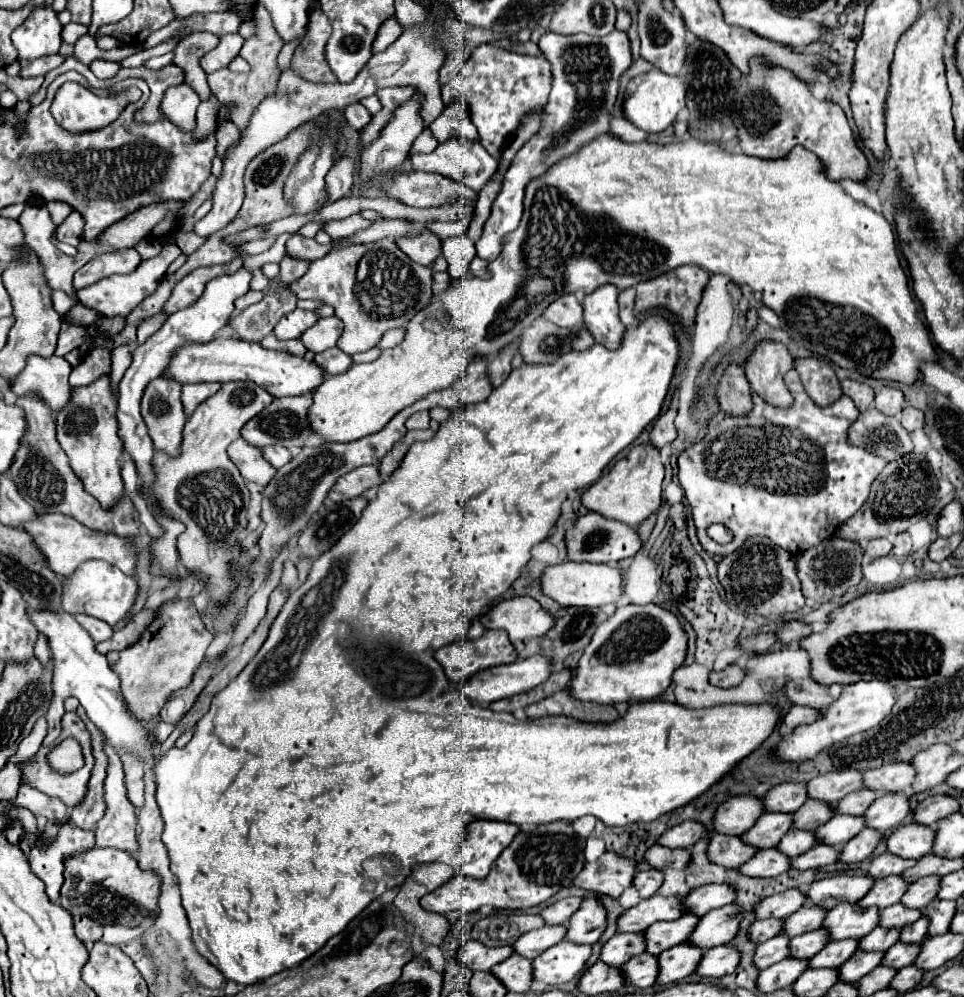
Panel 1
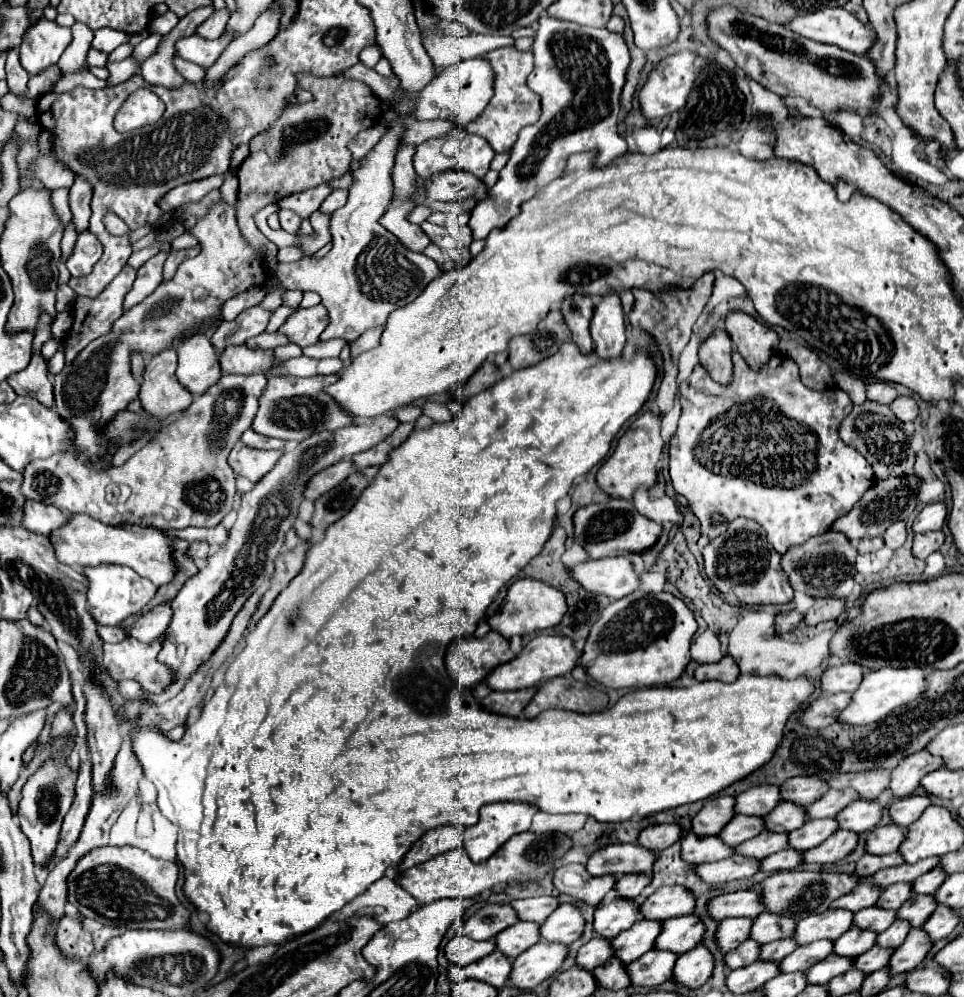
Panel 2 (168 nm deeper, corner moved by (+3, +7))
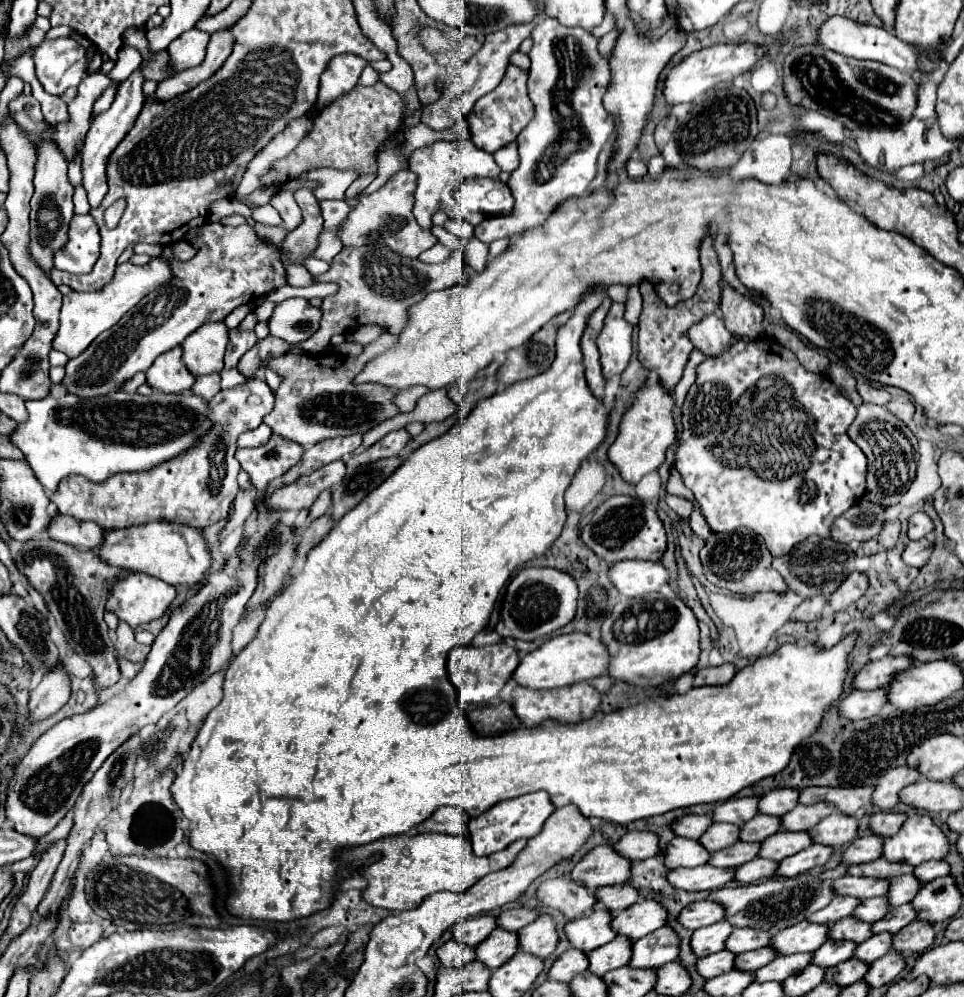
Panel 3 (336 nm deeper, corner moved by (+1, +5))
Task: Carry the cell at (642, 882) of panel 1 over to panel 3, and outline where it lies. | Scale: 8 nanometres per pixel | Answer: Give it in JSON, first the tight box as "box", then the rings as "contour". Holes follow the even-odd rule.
{"box":[594,885,638,913],"contour":[[[608,885],[608,887],[596,889],[594,897],[596,901],[604,903],[610,913],[616,913],[634,905],[638,899],[638,893],[636,889],[628,889],[628,885]]]}

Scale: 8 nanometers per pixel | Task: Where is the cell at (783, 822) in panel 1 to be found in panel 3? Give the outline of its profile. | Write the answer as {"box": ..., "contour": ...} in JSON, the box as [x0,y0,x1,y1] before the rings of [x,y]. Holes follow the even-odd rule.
{"box":[698,823,740,853],"contour":[[[712,823],[698,841],[700,841],[700,845],[706,851],[714,853],[718,849],[726,849],[728,845],[734,845],[738,841],[738,833],[740,833],[738,825],[732,825],[732,823]]]}

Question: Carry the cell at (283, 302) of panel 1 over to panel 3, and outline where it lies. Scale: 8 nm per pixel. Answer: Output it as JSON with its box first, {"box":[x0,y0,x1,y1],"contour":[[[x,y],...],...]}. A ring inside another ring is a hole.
{"box":[224,329,256,369],"contour":[[[232,329],[230,331],[230,345],[228,345],[228,353],[224,357],[224,369],[232,369],[238,365],[240,357],[252,349],[256,345],[256,335],[254,331],[238,331],[238,329]]]}

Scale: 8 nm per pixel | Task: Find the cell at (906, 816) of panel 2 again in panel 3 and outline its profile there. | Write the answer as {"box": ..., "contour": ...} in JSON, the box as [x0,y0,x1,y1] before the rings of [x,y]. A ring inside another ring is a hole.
{"box":[868,811,904,837],"contour":[[[876,811],[870,815],[868,829],[880,837],[892,837],[896,829],[904,823],[904,813],[892,813],[892,811]]]}

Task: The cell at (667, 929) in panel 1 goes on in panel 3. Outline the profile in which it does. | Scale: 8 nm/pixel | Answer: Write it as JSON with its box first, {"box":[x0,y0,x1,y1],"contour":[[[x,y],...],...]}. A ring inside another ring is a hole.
{"box":[586,941,632,975],"contour":[[[610,941],[598,949],[586,953],[588,957],[588,971],[594,975],[604,975],[612,969],[624,967],[628,963],[628,953],[632,953],[632,945],[624,945],[624,941]]]}

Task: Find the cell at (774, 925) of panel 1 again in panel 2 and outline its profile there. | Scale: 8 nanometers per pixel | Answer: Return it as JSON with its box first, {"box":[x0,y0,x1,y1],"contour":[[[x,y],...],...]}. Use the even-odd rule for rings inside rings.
{"box":[716,919,752,951],"contour":[[[724,919],[716,933],[718,947],[722,951],[732,951],[734,947],[738,947],[742,941],[750,937],[752,923],[752,919]]]}

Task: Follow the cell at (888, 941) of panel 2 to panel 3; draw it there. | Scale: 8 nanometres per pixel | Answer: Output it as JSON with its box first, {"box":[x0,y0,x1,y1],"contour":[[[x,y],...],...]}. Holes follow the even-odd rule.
{"box":[854,933,892,963],"contour":[[[880,933],[880,935],[872,935],[870,939],[866,939],[864,943],[860,943],[854,949],[854,959],[864,961],[864,963],[872,963],[878,957],[888,953],[888,945],[892,945],[892,935],[890,933]]]}

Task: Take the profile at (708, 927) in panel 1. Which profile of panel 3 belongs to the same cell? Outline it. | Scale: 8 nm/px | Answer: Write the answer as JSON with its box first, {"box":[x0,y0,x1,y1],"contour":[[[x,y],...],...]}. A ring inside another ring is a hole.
{"box":[628,927,680,969],"contour":[[[660,927],[632,945],[628,967],[632,969],[658,969],[676,961],[680,953],[680,939],[670,927]]]}

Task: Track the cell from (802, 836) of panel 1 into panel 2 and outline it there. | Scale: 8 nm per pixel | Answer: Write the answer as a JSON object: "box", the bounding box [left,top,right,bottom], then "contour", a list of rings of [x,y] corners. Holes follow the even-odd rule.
{"box":[736,831,788,859],"contour":[[[762,831],[762,835],[756,835],[754,839],[742,843],[736,847],[738,855],[748,855],[754,859],[764,859],[768,855],[774,855],[778,851],[788,849],[788,833],[772,833],[772,831]]]}

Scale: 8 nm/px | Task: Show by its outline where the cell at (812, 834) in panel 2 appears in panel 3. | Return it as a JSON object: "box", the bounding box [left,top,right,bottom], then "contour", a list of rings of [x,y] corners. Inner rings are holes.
{"box":[758,831,812,861],"contour":[[[780,831],[780,833],[774,833],[772,837],[766,837],[760,843],[758,857],[782,861],[784,857],[790,857],[790,855],[794,855],[794,853],[798,853],[798,851],[810,847],[810,845],[812,845],[812,839],[804,831],[800,831],[800,833]]]}

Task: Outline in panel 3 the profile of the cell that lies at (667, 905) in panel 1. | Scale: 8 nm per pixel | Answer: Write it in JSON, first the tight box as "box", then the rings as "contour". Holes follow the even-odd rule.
{"box":[564,909,612,951],"contour":[[[604,909],[594,910],[590,915],[572,919],[566,923],[564,933],[570,941],[570,947],[578,949],[578,951],[588,951],[588,949],[596,949],[608,941],[612,941],[612,929],[608,929],[608,917],[612,917],[610,913],[604,913]]]}

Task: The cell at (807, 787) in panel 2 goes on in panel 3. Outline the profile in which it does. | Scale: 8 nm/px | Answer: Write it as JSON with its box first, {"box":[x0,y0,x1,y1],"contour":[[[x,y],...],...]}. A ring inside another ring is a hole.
{"box":[758,789,800,817],"contour":[[[776,789],[776,791],[770,791],[770,793],[760,797],[758,813],[772,815],[772,817],[782,817],[782,815],[786,815],[788,811],[792,811],[798,805],[796,803],[798,793],[800,793],[798,789]]]}

